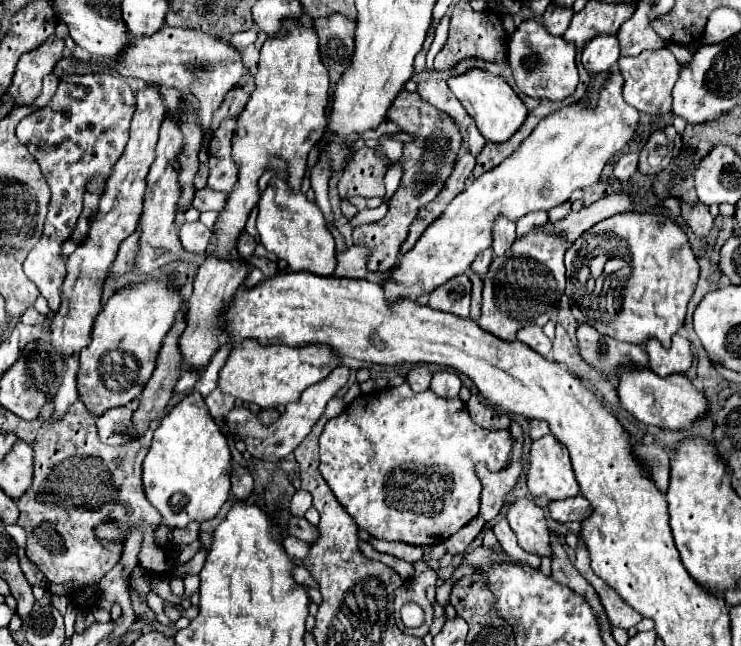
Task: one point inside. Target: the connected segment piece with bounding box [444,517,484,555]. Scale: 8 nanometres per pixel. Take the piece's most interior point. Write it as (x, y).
(458, 543)

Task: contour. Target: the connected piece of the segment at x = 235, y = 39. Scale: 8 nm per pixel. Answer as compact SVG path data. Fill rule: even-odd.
M252 27L252 29L248 29L248 31L242 31L242 33L234 33L234 35L230 35L230 45L236 49L236 51L242 51L244 47L248 47L250 43L254 43L256 41L256 27Z

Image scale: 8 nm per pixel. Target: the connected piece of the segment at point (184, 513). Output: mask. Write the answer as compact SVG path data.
M188 393L154 431L142 467L146 499L160 511L164 523L182 529L188 523L214 519L230 493L230 447L226 435L206 411L200 393Z

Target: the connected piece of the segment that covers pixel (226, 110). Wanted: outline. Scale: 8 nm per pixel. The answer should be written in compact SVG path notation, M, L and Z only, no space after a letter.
M234 87L232 91L228 91L222 107L218 109L218 115L214 115L214 127L212 129L216 129L222 119L232 117L232 115L240 115L240 111L244 111L248 99L250 99L250 93L246 93L242 87Z

